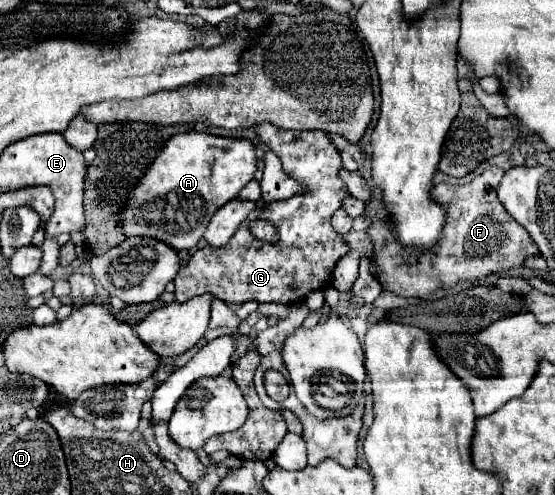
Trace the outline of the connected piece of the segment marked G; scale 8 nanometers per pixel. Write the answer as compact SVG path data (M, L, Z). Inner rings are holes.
M268 123L256 125L256 133L280 157L284 171L292 179L298 179L306 191L286 201L270 203L266 209L254 209L224 247L200 247L174 279L174 295L178 303L202 293L214 293L218 299L236 305L252 299L258 303L284 305L306 301L308 291L324 287L330 281L336 261L350 251L350 247L330 227L330 217L340 209L348 189L338 179L338 169L342 167L340 153L326 133L286 131ZM256 219L270 221L278 229L280 241L268 243L256 239L250 231L250 223Z

